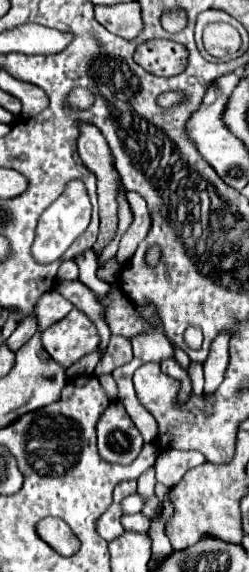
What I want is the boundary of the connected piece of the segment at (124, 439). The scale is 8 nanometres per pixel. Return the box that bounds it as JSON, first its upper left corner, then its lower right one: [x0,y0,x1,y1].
[97,401,145,465]

